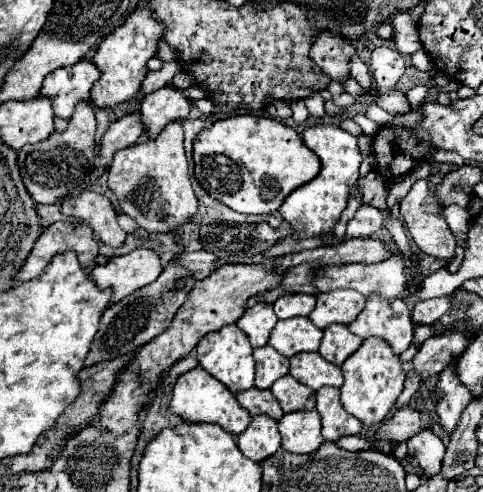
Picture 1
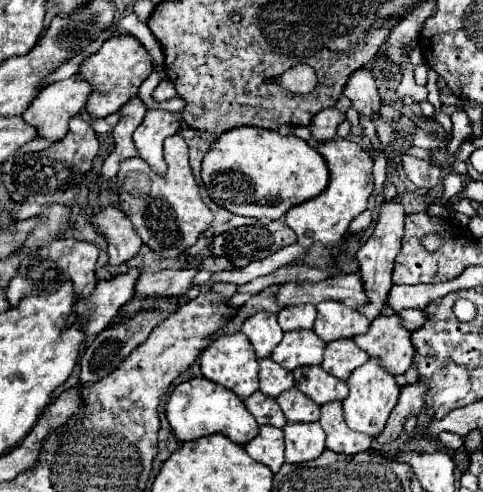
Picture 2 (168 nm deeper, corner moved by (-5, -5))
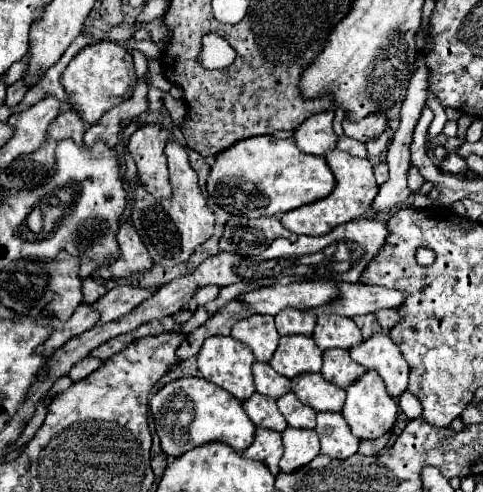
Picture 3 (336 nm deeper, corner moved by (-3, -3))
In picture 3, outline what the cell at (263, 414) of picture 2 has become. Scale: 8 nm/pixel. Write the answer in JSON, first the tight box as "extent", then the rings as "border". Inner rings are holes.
{"extent":[243,393,287,431],"border":[[[253,393],[245,403],[243,403],[245,413],[249,415],[249,419],[255,423],[255,427],[265,427],[265,429],[273,429],[273,431],[285,431],[287,423],[283,419],[283,415],[277,409],[275,399]]]}

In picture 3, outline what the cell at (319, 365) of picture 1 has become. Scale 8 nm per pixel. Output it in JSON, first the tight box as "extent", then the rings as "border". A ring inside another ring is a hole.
{"extent":[293,373,345,411],"border":[[[319,373],[297,375],[293,381],[293,393],[303,405],[319,411],[341,411],[345,403],[345,391],[333,387],[333,383],[325,381]]]}

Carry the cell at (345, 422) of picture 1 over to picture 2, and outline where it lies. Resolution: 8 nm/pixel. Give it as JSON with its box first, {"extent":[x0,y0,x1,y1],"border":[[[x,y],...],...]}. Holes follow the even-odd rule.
{"extent":[321,401,371,453],"border":[[[331,401],[321,407],[321,427],[327,433],[327,449],[337,453],[359,453],[371,447],[371,437],[347,427],[341,401]]]}

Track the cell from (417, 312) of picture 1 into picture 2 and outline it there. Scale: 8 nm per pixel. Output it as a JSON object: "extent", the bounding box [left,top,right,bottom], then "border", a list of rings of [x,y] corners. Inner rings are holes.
{"extent":[399,309,427,331],"border":[[[407,309],[407,311],[399,313],[399,315],[403,315],[403,321],[405,321],[403,325],[407,325],[409,331],[421,329],[427,323],[427,315],[425,315],[423,309]]]}

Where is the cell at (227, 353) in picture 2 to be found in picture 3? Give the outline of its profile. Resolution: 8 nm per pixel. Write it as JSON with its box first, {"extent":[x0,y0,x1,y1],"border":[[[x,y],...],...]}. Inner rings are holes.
{"extent":[197,337,255,401],"border":[[[209,337],[199,355],[197,355],[197,367],[199,367],[199,375],[211,383],[215,383],[217,387],[229,391],[233,397],[237,397],[239,401],[247,401],[253,393],[255,393],[255,385],[253,385],[253,375],[251,375],[251,365],[253,365],[255,357],[253,351],[249,351],[249,347],[245,347],[243,343],[239,343],[233,337]]]}

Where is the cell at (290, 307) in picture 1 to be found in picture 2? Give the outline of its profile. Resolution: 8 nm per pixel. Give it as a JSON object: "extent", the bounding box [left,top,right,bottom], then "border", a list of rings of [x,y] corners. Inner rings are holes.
{"extent":[277,305,317,331],"border":[[[293,305],[293,307],[283,307],[277,313],[277,317],[283,331],[311,329],[317,317],[317,309],[315,305]]]}

